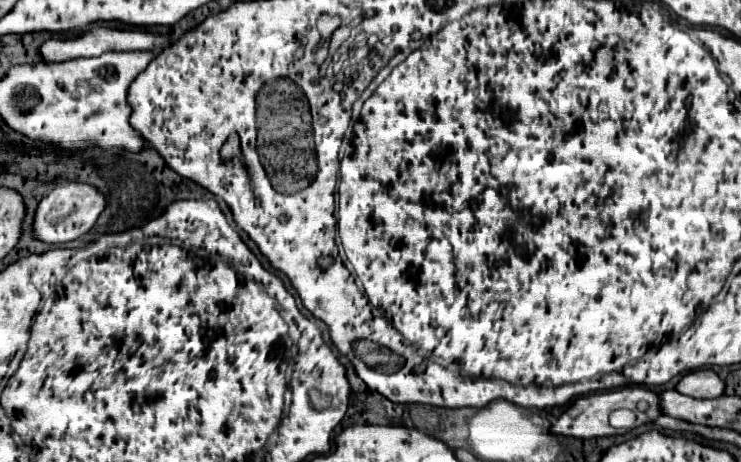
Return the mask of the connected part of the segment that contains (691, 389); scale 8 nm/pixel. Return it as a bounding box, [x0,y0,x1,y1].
[676,370,724,398]

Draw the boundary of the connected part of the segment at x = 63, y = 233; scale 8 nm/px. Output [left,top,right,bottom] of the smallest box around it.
[32,182,106,244]

